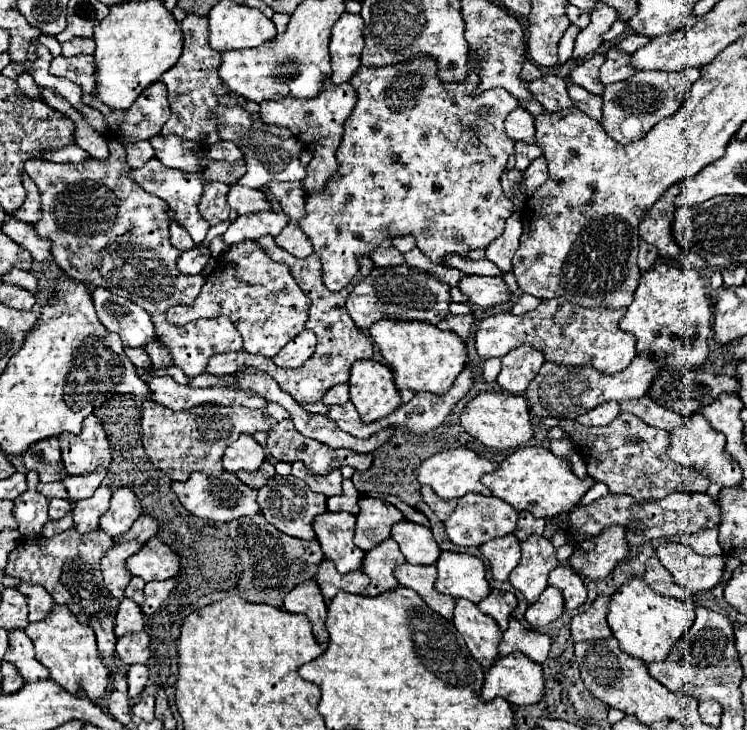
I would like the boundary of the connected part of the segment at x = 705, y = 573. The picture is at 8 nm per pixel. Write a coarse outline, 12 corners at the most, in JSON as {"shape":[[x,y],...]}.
{"shape":[[684,541],[656,549],[688,593],[712,589],[722,557],[702,557]]}

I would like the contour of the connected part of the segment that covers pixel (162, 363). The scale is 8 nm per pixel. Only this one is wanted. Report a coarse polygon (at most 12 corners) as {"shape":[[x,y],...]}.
{"shape":[[160,341],[148,343],[152,367],[166,369],[172,365],[168,349]]}

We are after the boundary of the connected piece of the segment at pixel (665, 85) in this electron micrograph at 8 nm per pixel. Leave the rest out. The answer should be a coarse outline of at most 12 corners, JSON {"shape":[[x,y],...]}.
{"shape":[[700,69],[606,87],[600,125],[632,143],[680,109]]}

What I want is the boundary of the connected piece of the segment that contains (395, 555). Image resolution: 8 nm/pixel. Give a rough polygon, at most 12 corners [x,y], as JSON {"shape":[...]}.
{"shape":[[388,539],[366,553],[362,571],[372,579],[366,595],[398,587],[394,569],[404,563]]}

